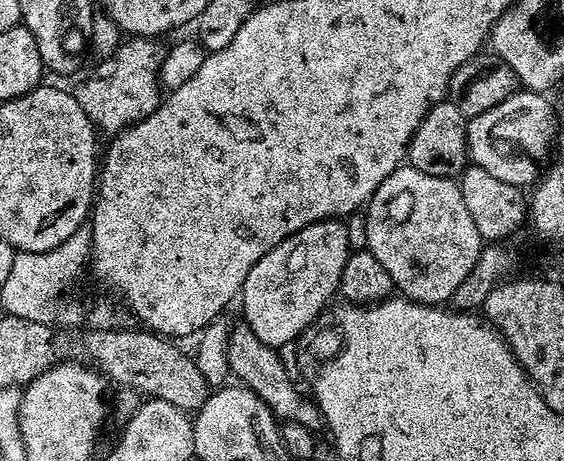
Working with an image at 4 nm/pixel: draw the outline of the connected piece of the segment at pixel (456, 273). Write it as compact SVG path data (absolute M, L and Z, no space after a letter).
M409 165L397 167L391 175L384 177L366 204L364 214L366 247L374 254L376 261L388 269L388 277L392 277L395 288L415 303L442 305L449 301L452 293L460 289L460 281L472 273L484 246L484 240L468 213L459 184L453 178L424 173Z

